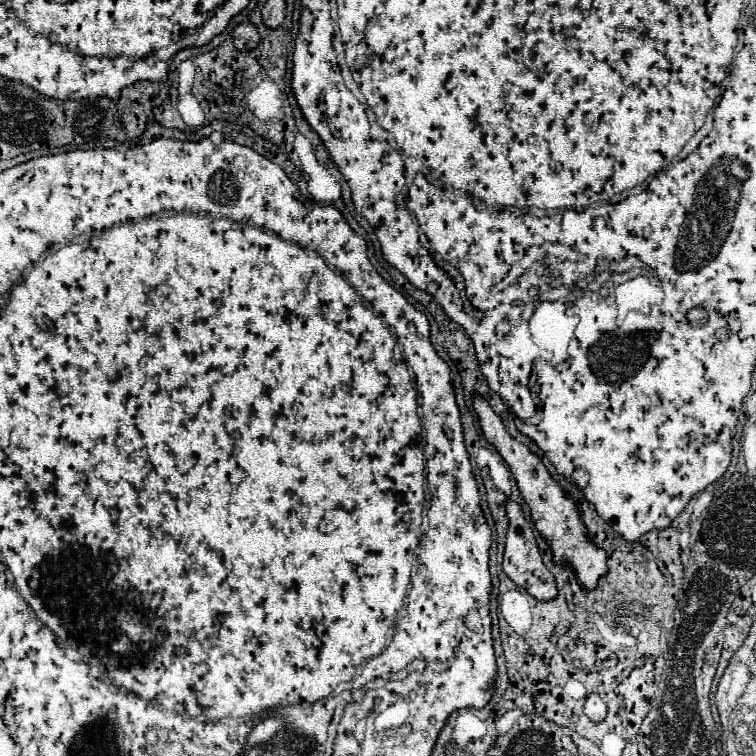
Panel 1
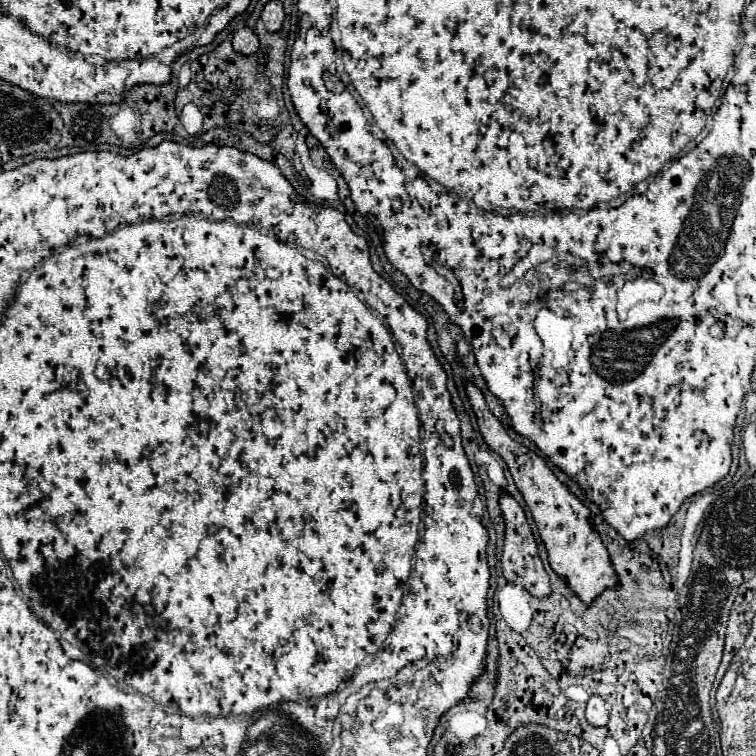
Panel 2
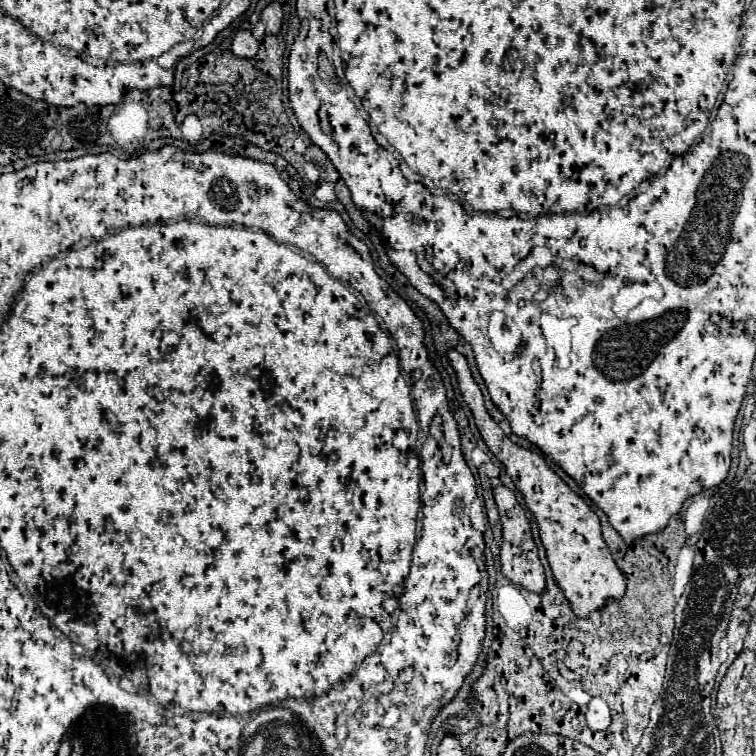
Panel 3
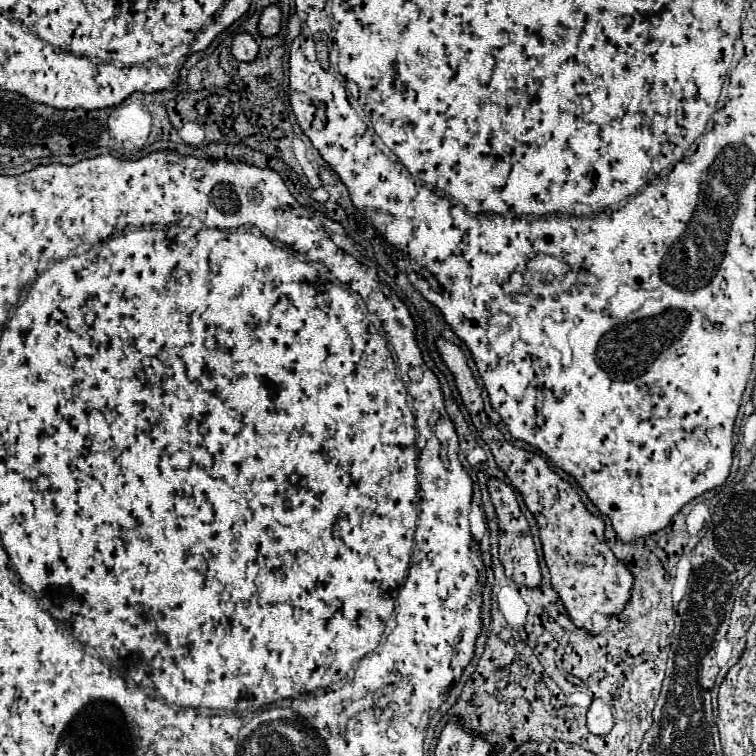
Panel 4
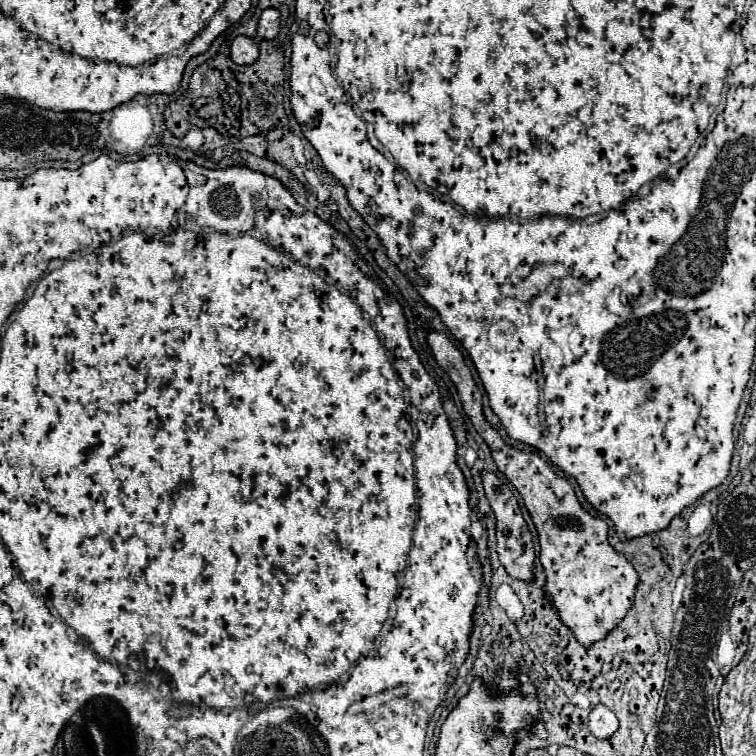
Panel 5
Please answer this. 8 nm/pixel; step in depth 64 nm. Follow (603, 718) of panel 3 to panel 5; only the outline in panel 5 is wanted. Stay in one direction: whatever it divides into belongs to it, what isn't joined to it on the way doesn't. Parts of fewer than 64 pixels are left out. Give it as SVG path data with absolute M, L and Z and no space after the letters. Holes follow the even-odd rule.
M596 704L592 708L592 712L590 712L588 726L590 726L590 732L596 738L610 738L616 732L616 728L618 728L618 718L604 704Z

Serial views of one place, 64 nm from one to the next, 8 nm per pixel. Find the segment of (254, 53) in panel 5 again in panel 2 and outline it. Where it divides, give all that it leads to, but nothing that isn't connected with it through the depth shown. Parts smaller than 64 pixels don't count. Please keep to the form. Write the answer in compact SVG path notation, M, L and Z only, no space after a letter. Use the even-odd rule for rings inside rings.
M240 28L234 38L232 38L232 46L236 52L240 54L254 54L258 50L258 38L254 34L252 28Z

